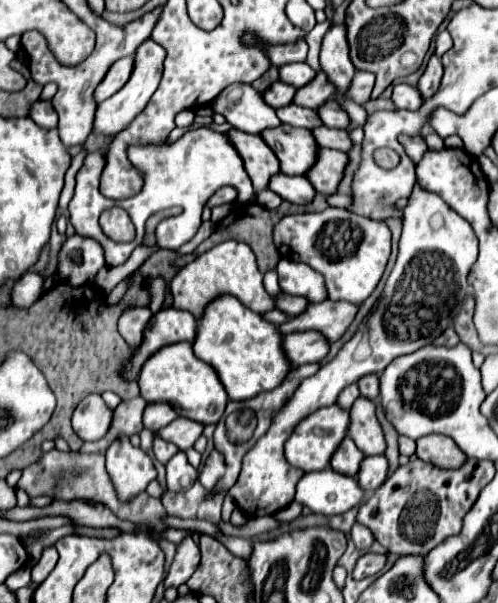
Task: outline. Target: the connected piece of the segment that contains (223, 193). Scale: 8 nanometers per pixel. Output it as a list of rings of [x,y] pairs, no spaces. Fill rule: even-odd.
[[[225,186],[225,188],[219,188],[211,198],[209,198],[209,202],[207,202],[207,206],[209,208],[213,208],[213,206],[219,206],[219,204],[225,204],[225,202],[235,202],[235,198],[237,198],[237,192],[235,192],[235,188],[231,188],[231,186]]]

